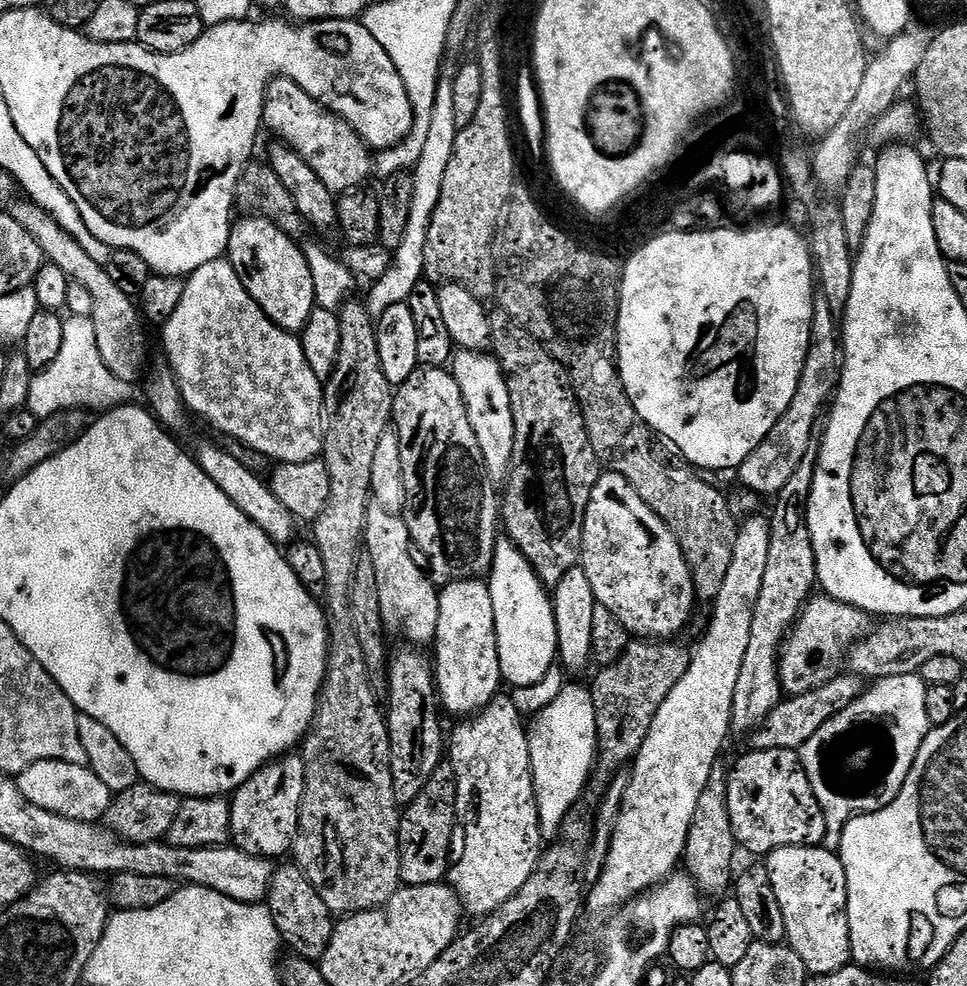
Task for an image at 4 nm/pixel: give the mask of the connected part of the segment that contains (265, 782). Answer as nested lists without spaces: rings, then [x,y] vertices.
[[[288,754],[277,758],[271,764],[257,770],[241,788],[231,793],[230,840],[237,848],[241,848],[247,856],[254,856],[269,862],[275,861],[275,856],[284,856],[293,851],[298,834],[300,807],[304,793],[304,757],[300,754]]]

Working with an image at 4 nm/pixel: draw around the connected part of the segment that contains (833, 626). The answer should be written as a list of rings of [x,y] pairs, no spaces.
[[[827,594],[813,595],[806,602],[802,612],[796,620],[788,638],[788,650],[779,657],[778,676],[780,678],[781,691],[790,698],[801,697],[827,683],[827,675],[820,674],[816,659],[825,648],[836,649],[838,642],[853,643],[863,633],[864,613],[860,608],[843,603]]]

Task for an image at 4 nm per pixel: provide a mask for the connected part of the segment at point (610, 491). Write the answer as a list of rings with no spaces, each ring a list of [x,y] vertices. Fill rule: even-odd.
[[[605,471],[590,494],[582,526],[580,564],[590,578],[597,604],[610,610],[633,637],[675,637],[675,632],[687,626],[692,607],[697,607],[692,572],[674,534],[622,474]]]

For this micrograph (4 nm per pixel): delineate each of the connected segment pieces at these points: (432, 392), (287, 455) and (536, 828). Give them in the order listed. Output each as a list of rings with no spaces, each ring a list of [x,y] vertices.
[[[421,367],[408,381],[395,389],[392,402],[392,420],[398,438],[404,436],[404,458],[402,459],[402,478],[404,479],[404,493],[406,502],[402,513],[406,526],[412,535],[415,551],[426,561],[430,579],[437,586],[458,583],[460,581],[483,581],[492,571],[492,559],[496,553],[498,539],[498,525],[502,520],[502,500],[498,495],[497,485],[486,470],[486,462],[482,458],[482,450],[478,447],[478,438],[474,438],[474,426],[470,426],[470,418],[466,414],[466,406],[462,398],[462,390],[458,390],[458,382],[447,367],[426,368]]]
[[[226,258],[206,262],[206,266],[194,270],[183,283],[184,289],[182,290],[181,301],[178,302],[178,308],[163,323],[162,331],[164,331],[164,352],[168,355],[166,364],[176,376],[187,411],[189,413],[197,412],[202,419],[209,420],[218,431],[225,432],[230,438],[229,441],[244,444],[250,450],[265,456],[269,462],[282,465],[315,461],[324,451],[324,427],[322,426],[324,384],[318,378],[318,374],[314,374],[314,370],[310,370],[310,362],[306,362],[306,354],[301,339],[273,323],[272,319],[258,306],[258,302],[254,302],[254,298],[250,298],[250,294],[246,294],[246,286],[242,286],[242,278],[238,278],[238,274],[234,274],[234,266]]]
[[[497,698],[488,705],[487,708],[475,719],[474,724],[456,728],[450,732],[450,752],[452,748],[452,756],[450,756],[450,763],[454,766],[456,771],[456,819],[458,821],[459,831],[464,832],[464,849],[460,852],[460,861],[451,865],[450,871],[447,873],[446,880],[453,891],[456,892],[457,899],[460,900],[463,911],[468,912],[472,916],[480,916],[476,918],[488,918],[493,913],[499,911],[504,904],[514,899],[516,895],[527,884],[527,880],[535,874],[536,868],[540,864],[542,855],[542,837],[540,835],[540,815],[538,814],[538,806],[536,805],[536,787],[532,781],[532,767],[530,766],[530,746],[528,745],[528,734],[526,731],[526,724],[522,719],[522,715],[515,708],[514,702],[511,698]]]

